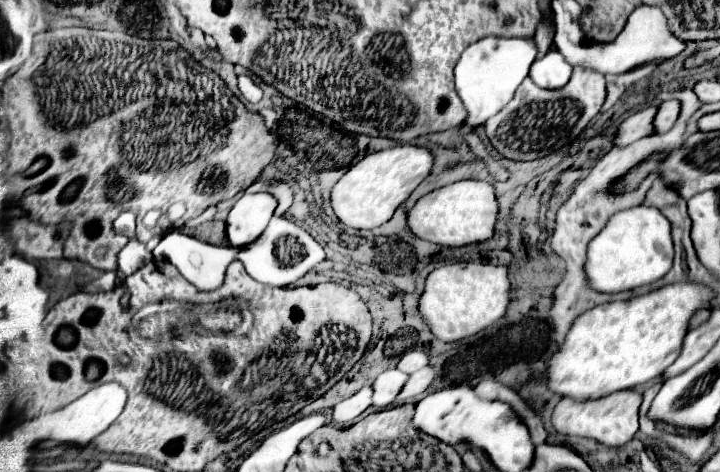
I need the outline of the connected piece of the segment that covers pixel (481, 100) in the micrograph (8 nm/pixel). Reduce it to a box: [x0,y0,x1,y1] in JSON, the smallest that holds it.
[454,37,538,133]

